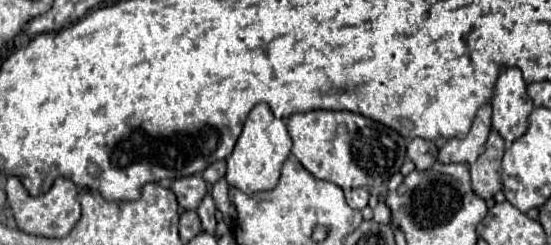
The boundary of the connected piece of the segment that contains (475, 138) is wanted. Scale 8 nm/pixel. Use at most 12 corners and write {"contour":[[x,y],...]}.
{"contour":[[490,105],[480,107],[470,133],[448,139],[440,163],[474,163],[490,133]]}

